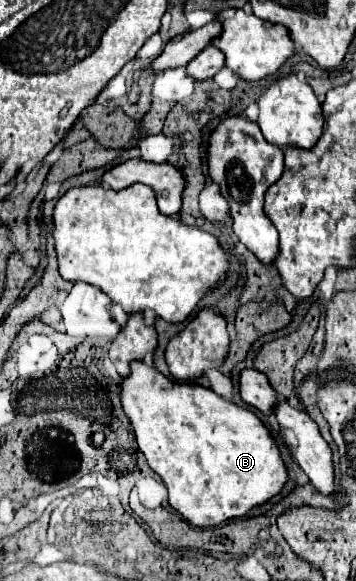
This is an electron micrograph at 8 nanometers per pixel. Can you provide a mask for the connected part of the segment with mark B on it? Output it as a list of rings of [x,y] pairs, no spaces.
[[[143,312],[129,314],[127,324],[119,330],[115,340],[111,342],[109,358],[115,364],[117,372],[125,376],[121,382],[121,406],[127,418],[131,420],[139,450],[145,454],[149,466],[161,476],[161,480],[169,490],[169,504],[191,526],[207,528],[217,526],[229,518],[245,516],[257,504],[263,504],[275,494],[279,494],[287,480],[287,470],[281,460],[279,448],[271,438],[269,430],[263,426],[263,422],[251,410],[237,406],[229,400],[223,400],[211,388],[205,388],[201,384],[177,382],[161,374],[155,366],[147,366],[143,358],[147,352],[153,352],[155,346],[157,346],[157,332],[153,326],[145,324]]]

